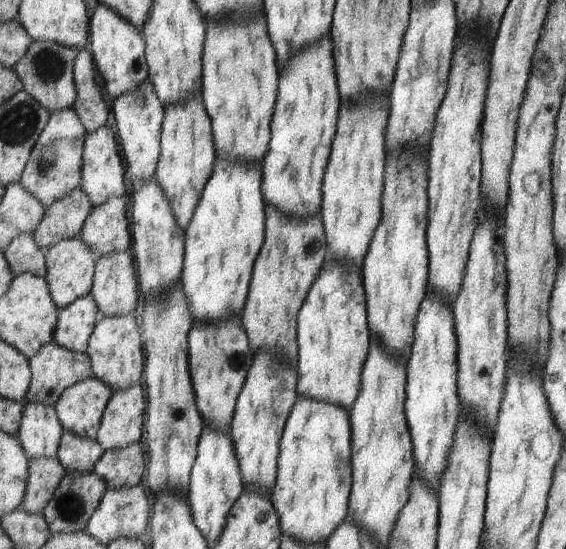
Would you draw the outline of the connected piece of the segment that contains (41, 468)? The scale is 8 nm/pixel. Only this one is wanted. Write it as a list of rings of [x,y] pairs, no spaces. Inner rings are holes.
[[[56,458],[29,459],[29,483],[23,505],[28,512],[43,514],[68,471]]]

